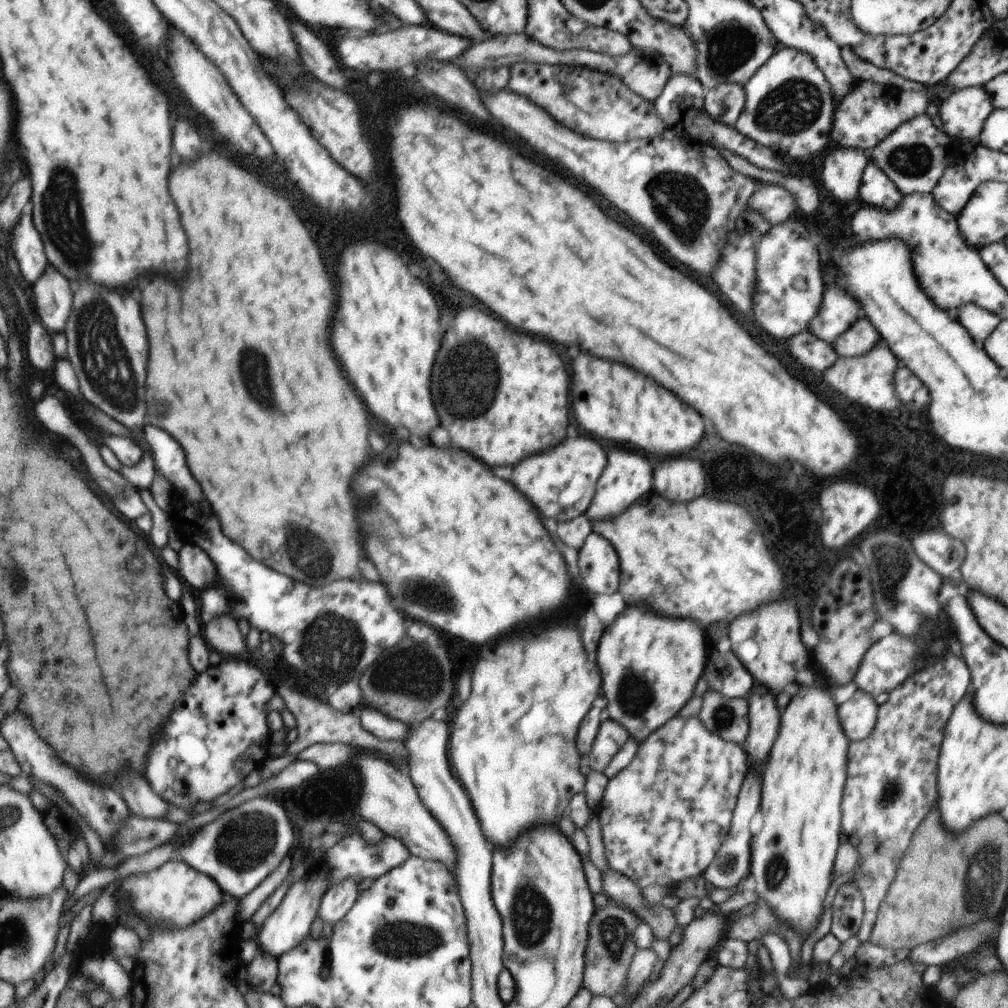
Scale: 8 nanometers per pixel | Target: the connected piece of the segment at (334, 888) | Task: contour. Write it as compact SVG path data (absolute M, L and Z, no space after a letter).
M351 878L330 885L330 890L323 896L323 902L319 907L318 917L323 923L334 926L345 918L359 894L357 889L360 883L361 880Z

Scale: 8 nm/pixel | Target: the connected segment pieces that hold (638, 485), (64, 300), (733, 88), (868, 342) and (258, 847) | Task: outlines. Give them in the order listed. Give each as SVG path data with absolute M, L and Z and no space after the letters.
M611 450L611 464L607 464L607 472L603 472L603 480L599 480L599 492L595 492L595 504L584 512L590 522L601 522L607 518L621 515L626 508L635 503L637 498L645 496L651 488L651 468L641 454Z
M49 262L47 272L32 284L33 308L49 333L64 332L73 312L73 284L59 266Z
M721 82L704 93L703 110L715 122L735 126L744 103L743 85Z
M859 318L859 324L855 324L855 328L847 328L847 332L842 332L832 342L831 348L836 352L837 357L855 358L867 354L877 342L879 342L877 332L869 326L865 318Z
M273 798L249 799L237 808L225 811L199 829L197 838L179 850L179 860L206 873L218 882L224 892L235 899L251 894L265 878L279 868L293 846L293 824L285 808Z

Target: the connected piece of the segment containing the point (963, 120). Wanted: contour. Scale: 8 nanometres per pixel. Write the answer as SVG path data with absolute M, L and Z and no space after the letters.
M965 87L937 102L942 130L953 140L974 140L994 105L983 87Z

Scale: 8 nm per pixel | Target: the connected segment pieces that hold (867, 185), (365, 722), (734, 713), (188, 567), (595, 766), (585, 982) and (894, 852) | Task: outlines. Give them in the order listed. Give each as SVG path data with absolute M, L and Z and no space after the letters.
M870 150L865 151L870 162L869 166L866 168L866 171L863 172L863 192L859 192L858 196L863 198L863 202L871 204L871 206L879 206L883 210L889 210L897 204L897 200L901 196L897 196L898 190L897 186L893 181L886 175L886 173L881 172L873 160L870 160Z
M361 708L361 726L373 734L375 738L379 740L395 740L395 742L403 742L409 734L409 726L397 722L397 720L391 720L387 718L386 714L381 714L377 710L367 710L367 708Z
M713 690L701 697L697 718L702 724L723 740L741 744L749 734L747 728L747 700L743 697L727 698Z
M191 544L181 548L179 552L179 574L191 588L195 586L197 590L215 586L219 578L217 568L209 558L209 554L199 546L191 546Z
M604 717L583 765L595 772L603 772L603 768L609 764L609 760L625 744L627 738L629 738L629 734L621 724Z
M609 901L603 908L595 909L595 920L591 920L591 944L587 944L587 960L583 971L582 986L592 996L607 996L615 1002L625 986L625 976L631 958L636 951L632 934L640 920L626 908Z
M944 650L941 658L936 657L931 664L927 664L927 668L917 675L911 675L905 683L888 692L887 700L877 705L871 734L863 740L851 742L851 772L847 772L847 792L843 792L843 832L847 841L856 848L859 858L859 868L852 874L850 882L863 898L863 916L856 933L861 943L870 939L881 902L897 877L898 867L905 858L910 840L938 800L936 762L945 722L953 712L953 706L969 692L971 683L965 663L961 658L955 658L949 650Z

